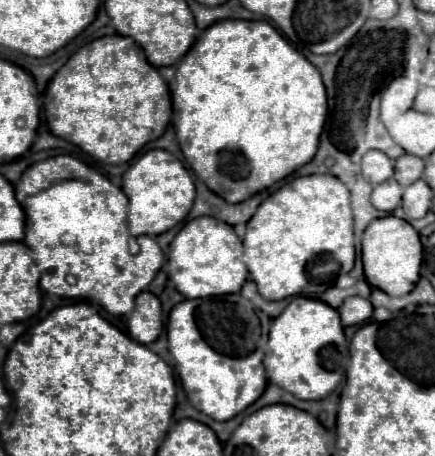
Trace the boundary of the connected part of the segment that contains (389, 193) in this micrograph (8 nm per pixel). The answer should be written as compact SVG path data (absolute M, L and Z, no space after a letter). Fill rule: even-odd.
M387 179L385 183L375 185L371 193L371 203L379 211L391 213L401 203L401 195L403 195L403 187L395 179Z

